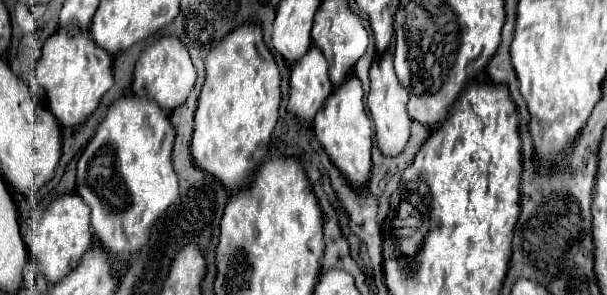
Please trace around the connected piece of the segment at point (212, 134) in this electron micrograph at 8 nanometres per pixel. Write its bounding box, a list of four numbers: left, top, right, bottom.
[189,23,281,191]

